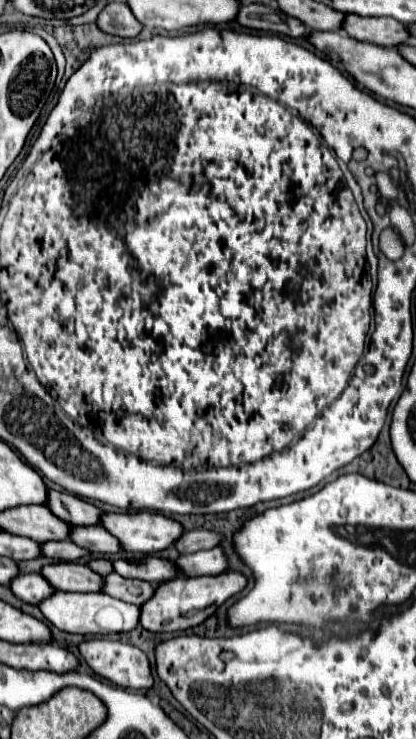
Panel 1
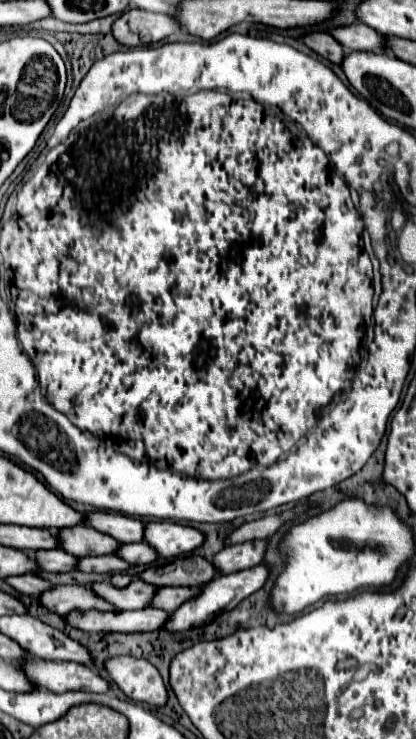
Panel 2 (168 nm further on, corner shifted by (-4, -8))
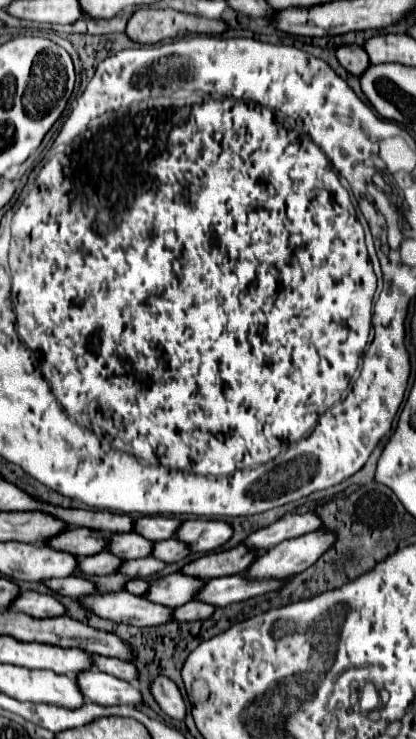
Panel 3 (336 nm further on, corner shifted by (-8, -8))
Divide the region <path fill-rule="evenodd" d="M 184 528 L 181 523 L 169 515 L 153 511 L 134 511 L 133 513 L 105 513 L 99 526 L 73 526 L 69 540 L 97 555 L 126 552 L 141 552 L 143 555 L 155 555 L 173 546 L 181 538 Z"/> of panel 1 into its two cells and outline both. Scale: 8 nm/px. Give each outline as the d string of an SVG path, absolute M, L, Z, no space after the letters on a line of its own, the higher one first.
M153 511L133 513L105 513L101 526L118 538L126 552L155 555L173 546L181 538L184 528L169 515Z
M73 526L69 540L82 546L87 551L97 555L113 554L122 551L122 545L118 538L110 534L108 530L99 526Z

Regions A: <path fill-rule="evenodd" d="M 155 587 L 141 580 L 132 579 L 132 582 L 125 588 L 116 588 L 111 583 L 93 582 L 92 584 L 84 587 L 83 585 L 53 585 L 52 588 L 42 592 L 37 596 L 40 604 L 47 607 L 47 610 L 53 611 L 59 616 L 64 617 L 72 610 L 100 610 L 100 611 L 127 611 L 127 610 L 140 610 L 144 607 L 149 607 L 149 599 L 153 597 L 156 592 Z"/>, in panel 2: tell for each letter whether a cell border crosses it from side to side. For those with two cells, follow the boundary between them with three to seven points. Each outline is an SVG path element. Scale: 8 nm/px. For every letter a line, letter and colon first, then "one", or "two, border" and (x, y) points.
A: two, border (86, 587), (102, 598), (117, 610)

